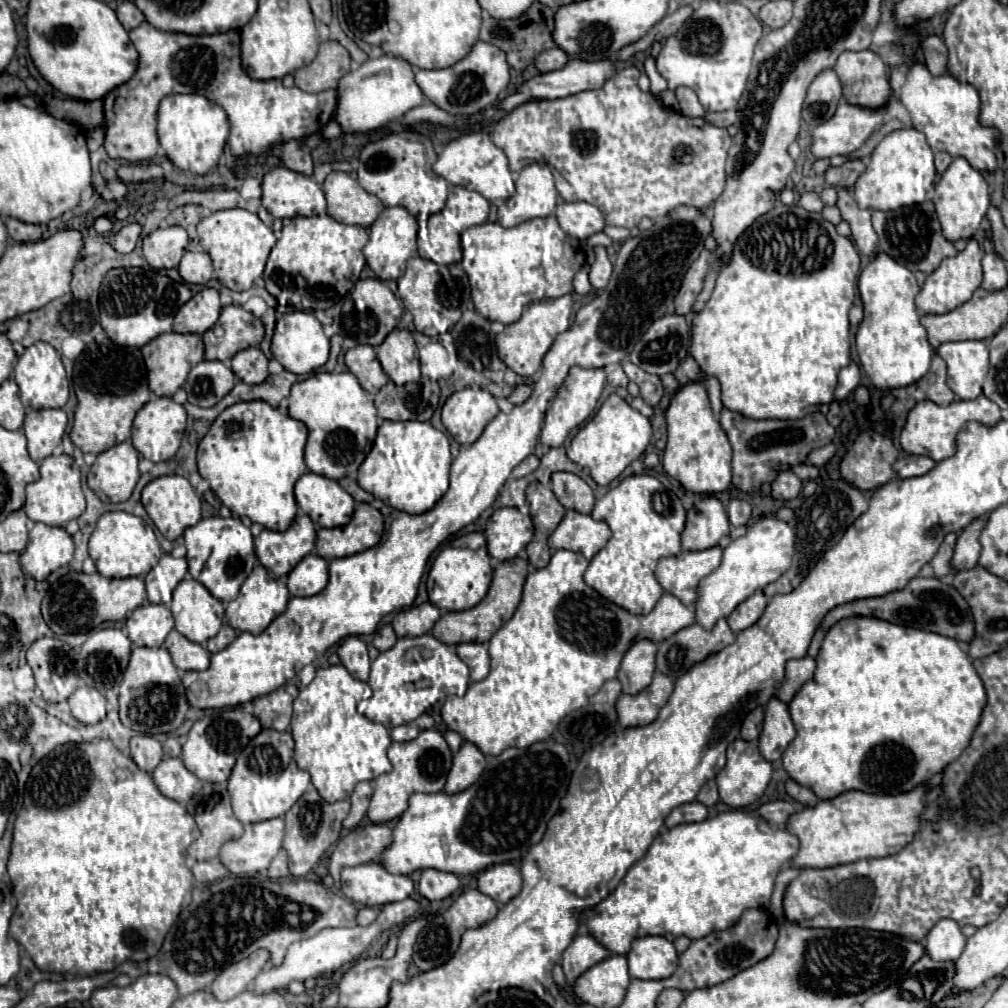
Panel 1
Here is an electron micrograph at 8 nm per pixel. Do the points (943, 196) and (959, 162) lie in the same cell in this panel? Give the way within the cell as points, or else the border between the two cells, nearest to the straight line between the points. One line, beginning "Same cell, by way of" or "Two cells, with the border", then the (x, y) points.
Same cell, by way of (953, 192)

